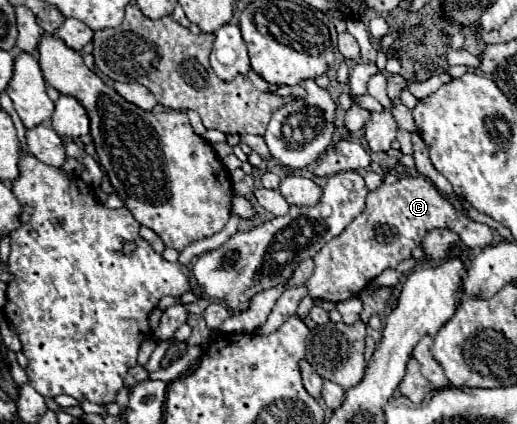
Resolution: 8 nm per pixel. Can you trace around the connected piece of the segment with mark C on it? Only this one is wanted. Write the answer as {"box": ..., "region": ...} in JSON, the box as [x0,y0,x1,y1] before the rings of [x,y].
{"box":[256,176,492,334],"region":[[[404,176],[394,184],[380,184],[366,198],[366,208],[358,214],[342,234],[326,242],[322,250],[314,256],[314,274],[304,286],[296,286],[292,290],[284,290],[284,294],[276,300],[272,314],[256,330],[256,334],[270,334],[280,328],[280,324],[296,314],[300,298],[306,294],[312,298],[322,298],[330,302],[342,302],[352,296],[358,296],[364,286],[370,284],[382,270],[396,268],[402,260],[410,258],[412,250],[420,246],[424,234],[432,228],[448,228],[456,232],[468,248],[484,248],[492,242],[492,232],[486,224],[472,222],[464,216],[462,210],[454,208],[448,198],[444,198],[436,186],[422,176]]]}

